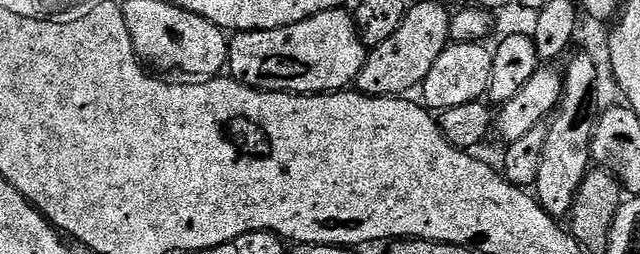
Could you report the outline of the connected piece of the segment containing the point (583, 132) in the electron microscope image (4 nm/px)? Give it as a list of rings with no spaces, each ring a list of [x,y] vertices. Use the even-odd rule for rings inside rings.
[[[584,16],[581,19],[580,36],[586,40],[596,40],[596,54],[594,57],[582,54],[568,68],[565,67],[562,99],[555,116],[547,125],[548,132],[537,166],[534,194],[541,206],[557,218],[569,215],[579,186],[592,164],[590,146],[596,120],[585,112],[589,94],[594,100],[595,111],[600,114],[617,105],[622,98],[611,72],[607,30],[607,23],[596,20],[595,17]]]

